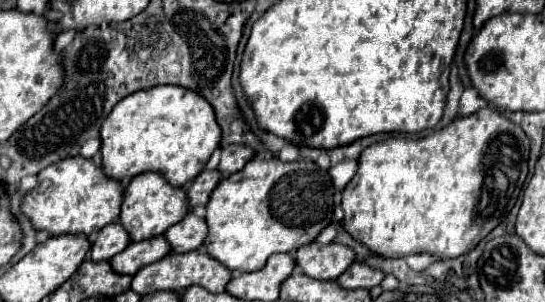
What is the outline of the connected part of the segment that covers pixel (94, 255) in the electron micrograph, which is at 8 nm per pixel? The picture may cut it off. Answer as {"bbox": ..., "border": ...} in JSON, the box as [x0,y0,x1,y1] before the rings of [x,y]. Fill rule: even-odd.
{"bbox":[89,222,129,262],"border":[[[113,222],[113,224],[107,224],[107,228],[99,232],[97,240],[91,244],[89,258],[95,262],[111,260],[117,252],[125,250],[127,246],[129,246],[127,232],[119,226],[119,222]]]}

